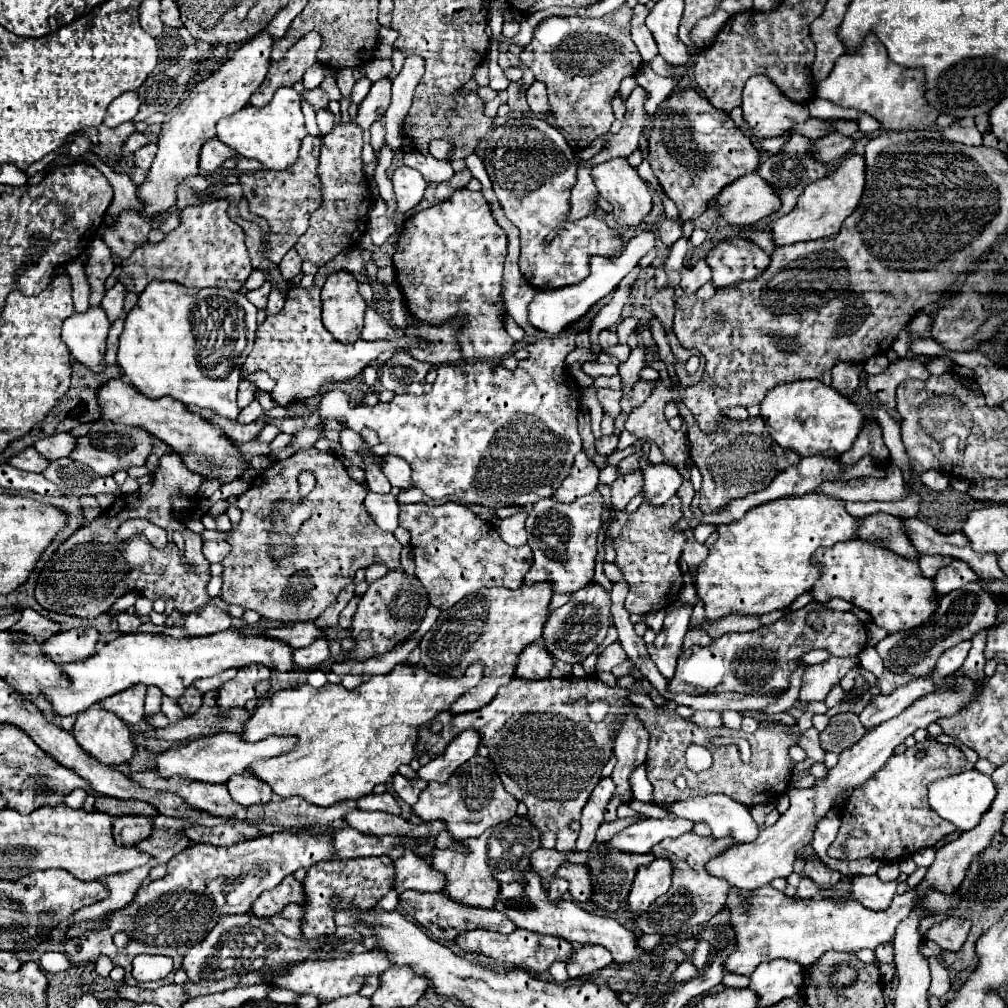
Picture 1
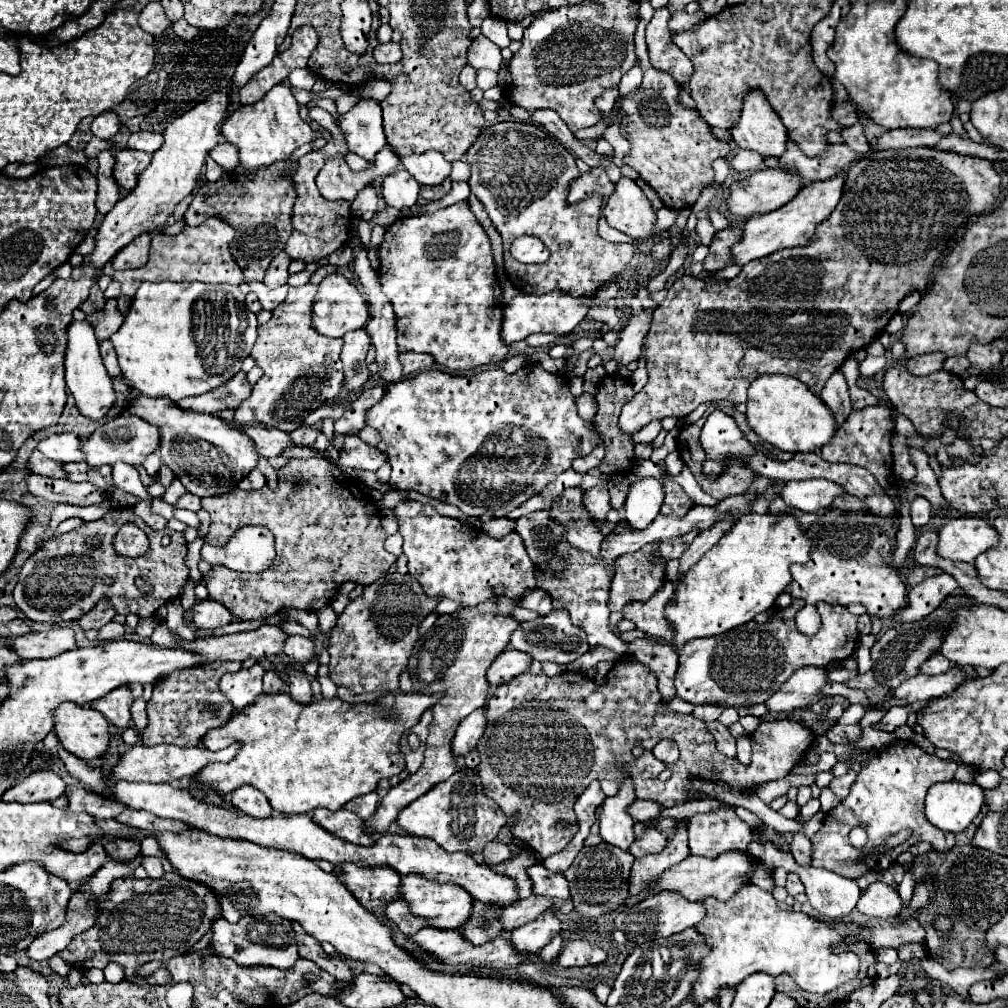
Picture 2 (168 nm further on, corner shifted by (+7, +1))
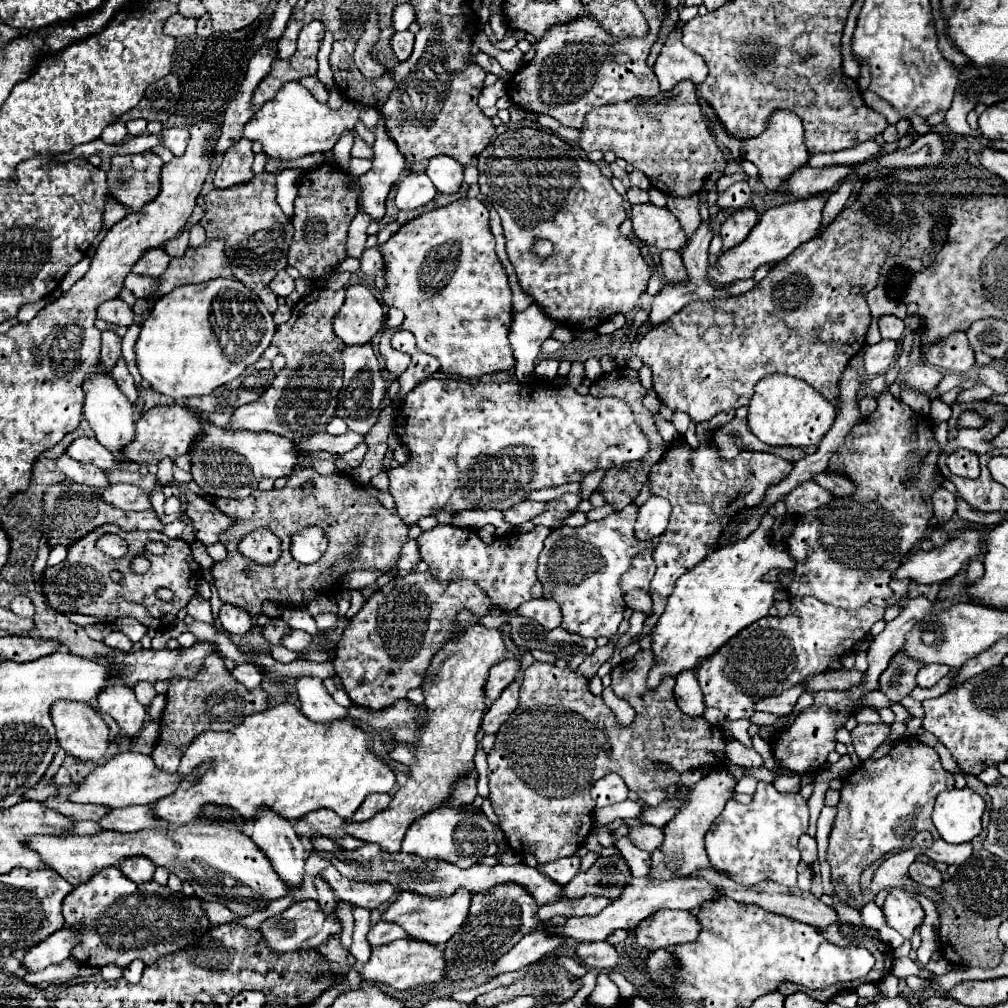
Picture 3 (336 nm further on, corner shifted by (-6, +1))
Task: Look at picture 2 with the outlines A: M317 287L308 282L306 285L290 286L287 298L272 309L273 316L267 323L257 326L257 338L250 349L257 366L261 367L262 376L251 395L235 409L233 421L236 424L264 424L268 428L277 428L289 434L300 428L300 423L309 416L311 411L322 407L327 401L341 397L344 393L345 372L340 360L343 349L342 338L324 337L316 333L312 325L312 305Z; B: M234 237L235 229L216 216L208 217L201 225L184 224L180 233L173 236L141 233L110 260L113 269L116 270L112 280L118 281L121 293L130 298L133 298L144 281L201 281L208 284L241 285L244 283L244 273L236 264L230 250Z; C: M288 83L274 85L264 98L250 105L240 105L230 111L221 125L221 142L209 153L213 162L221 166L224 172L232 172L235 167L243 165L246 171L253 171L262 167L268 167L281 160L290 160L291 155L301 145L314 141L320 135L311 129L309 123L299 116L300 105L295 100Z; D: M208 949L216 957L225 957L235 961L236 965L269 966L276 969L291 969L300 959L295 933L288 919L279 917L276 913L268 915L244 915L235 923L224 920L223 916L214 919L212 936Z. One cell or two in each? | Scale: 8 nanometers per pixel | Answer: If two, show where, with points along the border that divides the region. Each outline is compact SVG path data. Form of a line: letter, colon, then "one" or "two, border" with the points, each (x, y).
A: one
B: two, border (152, 234), (147, 260), (135, 268), (116, 270)
C: two, border (222, 140), (230, 142), (234, 146), (240, 162)
D: one

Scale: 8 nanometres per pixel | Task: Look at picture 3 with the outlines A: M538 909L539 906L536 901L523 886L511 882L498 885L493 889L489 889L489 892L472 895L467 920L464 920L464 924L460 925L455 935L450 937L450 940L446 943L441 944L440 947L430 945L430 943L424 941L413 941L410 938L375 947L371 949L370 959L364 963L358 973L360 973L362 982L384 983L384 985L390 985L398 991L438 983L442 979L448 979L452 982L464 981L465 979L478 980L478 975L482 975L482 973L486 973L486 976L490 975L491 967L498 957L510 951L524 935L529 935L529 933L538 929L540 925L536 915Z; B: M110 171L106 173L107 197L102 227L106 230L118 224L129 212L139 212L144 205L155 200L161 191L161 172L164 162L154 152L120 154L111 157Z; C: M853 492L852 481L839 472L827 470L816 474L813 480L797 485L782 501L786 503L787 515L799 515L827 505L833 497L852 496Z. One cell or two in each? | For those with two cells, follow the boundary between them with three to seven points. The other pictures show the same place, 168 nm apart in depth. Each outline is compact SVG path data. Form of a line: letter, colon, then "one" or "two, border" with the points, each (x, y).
A: two, border (440, 947), (445, 961), (443, 978)
B: two, border (107, 196), (112, 196), (129, 211)
C: two, border (812, 480), (825, 488), (833, 496)

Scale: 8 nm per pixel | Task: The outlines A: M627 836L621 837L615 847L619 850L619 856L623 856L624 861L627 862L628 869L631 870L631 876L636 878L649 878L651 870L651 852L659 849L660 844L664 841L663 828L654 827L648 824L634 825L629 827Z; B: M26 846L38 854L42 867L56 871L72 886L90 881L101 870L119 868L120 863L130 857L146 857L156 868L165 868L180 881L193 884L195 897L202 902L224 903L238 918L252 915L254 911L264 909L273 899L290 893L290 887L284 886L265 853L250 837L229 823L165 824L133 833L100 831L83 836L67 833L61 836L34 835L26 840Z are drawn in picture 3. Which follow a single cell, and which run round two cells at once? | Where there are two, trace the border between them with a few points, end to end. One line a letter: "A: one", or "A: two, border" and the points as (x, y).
A: two, border (627, 835), (636, 846), (650, 852)
B: one

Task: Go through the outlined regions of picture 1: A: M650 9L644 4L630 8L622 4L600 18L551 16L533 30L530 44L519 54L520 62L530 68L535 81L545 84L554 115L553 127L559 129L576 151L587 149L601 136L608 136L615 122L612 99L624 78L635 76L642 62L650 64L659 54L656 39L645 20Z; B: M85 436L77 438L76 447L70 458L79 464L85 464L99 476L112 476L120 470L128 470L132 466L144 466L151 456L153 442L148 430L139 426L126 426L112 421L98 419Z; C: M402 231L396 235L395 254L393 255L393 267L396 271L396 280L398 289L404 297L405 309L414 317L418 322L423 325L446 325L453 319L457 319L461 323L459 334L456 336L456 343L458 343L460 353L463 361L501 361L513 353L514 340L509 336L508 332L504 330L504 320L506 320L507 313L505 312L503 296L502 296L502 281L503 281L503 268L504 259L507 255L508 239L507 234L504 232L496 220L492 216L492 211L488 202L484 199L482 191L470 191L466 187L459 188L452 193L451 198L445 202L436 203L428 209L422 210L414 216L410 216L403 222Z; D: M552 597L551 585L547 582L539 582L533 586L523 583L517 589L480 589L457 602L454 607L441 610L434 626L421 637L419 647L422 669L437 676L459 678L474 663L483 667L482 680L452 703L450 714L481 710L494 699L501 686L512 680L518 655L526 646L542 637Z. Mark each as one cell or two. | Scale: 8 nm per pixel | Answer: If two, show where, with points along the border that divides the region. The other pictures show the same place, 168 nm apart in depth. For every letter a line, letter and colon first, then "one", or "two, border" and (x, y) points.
A: two, border (633, 9), (630, 19), (630, 36), (643, 61)
B: one
C: one
D: one

